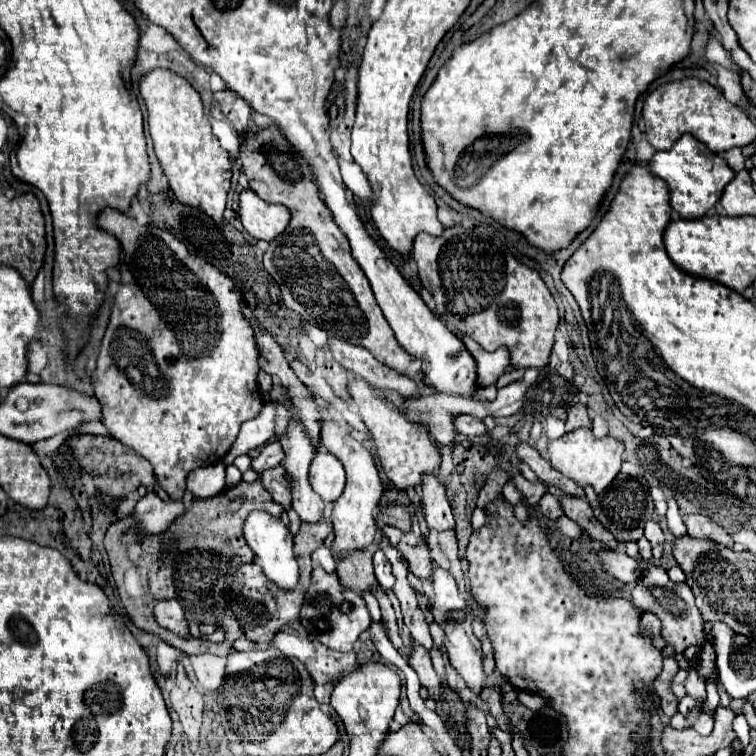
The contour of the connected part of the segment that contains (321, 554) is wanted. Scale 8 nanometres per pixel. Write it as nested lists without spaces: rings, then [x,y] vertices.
[[[326,546],[318,548],[318,550],[312,554],[312,562],[314,562],[316,566],[322,566],[322,568],[328,570],[328,572],[334,572],[334,570],[336,570],[336,564],[334,564],[334,558],[332,558],[332,552],[330,552],[330,548],[326,548]]]

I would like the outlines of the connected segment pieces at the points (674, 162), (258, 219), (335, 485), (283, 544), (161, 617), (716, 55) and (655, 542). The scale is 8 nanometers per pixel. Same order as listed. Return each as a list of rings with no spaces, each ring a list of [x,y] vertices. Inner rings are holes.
[[[680,136],[670,150],[658,150],[648,162],[650,174],[664,180],[670,188],[670,206],[682,218],[702,218],[714,204],[720,200],[724,186],[734,178],[734,170],[726,164],[726,160],[714,152],[710,152],[702,142],[694,136]]]
[[[248,188],[240,194],[240,220],[252,238],[270,242],[286,230],[290,212],[282,204],[264,202]]]
[[[320,450],[310,466],[310,484],[324,502],[336,502],[344,490],[344,466],[334,454]]]
[[[250,512],[246,522],[244,522],[244,538],[248,542],[248,546],[252,548],[252,552],[256,554],[254,562],[260,564],[260,568],[264,570],[264,576],[274,582],[278,588],[282,590],[294,590],[298,586],[300,580],[300,568],[296,562],[296,556],[292,552],[292,534],[288,532],[288,528],[282,524],[282,520],[270,516],[268,512]]]
[[[158,602],[158,606],[154,606],[154,618],[160,626],[172,630],[174,634],[188,638],[188,622],[184,618],[184,610],[182,606],[178,606],[178,602]]]
[[[710,38],[708,48],[706,48],[706,58],[708,58],[710,62],[718,62],[718,64],[722,64],[724,68],[728,68],[728,70],[732,70],[732,72],[742,74],[742,68],[738,68],[738,66],[732,62],[730,54],[726,54],[726,50],[724,50],[724,46],[720,44],[718,38]]]
[[[654,520],[646,522],[646,526],[644,526],[644,536],[646,536],[648,542],[652,544],[652,556],[658,560],[658,558],[662,556],[662,548],[664,548],[664,532],[662,532],[660,524],[654,522]]]

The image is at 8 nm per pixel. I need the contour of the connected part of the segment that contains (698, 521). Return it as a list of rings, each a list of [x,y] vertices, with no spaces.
[[[690,514],[690,516],[686,516],[684,524],[686,524],[688,534],[692,538],[708,538],[708,540],[714,540],[714,542],[724,544],[728,548],[734,544],[732,536],[722,526],[718,526],[716,522],[712,522],[710,518],[706,518],[702,514]]]

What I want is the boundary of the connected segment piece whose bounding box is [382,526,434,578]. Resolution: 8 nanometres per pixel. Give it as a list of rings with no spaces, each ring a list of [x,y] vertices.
[[[384,526],[382,532],[390,538],[390,544],[396,546],[402,552],[402,556],[408,560],[412,574],[416,574],[418,578],[430,578],[434,562],[430,556],[428,540],[422,534],[402,532],[396,526]]]

